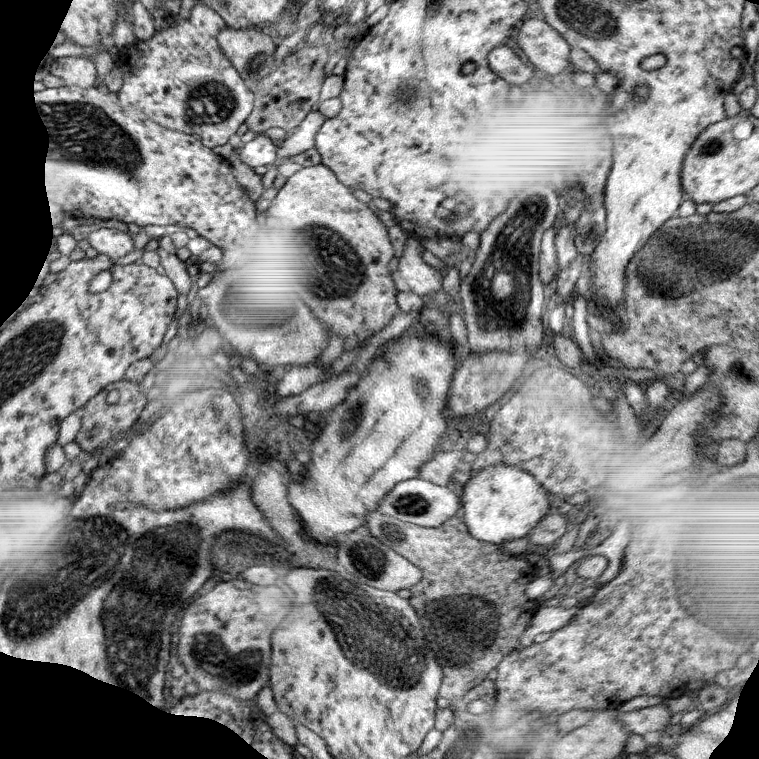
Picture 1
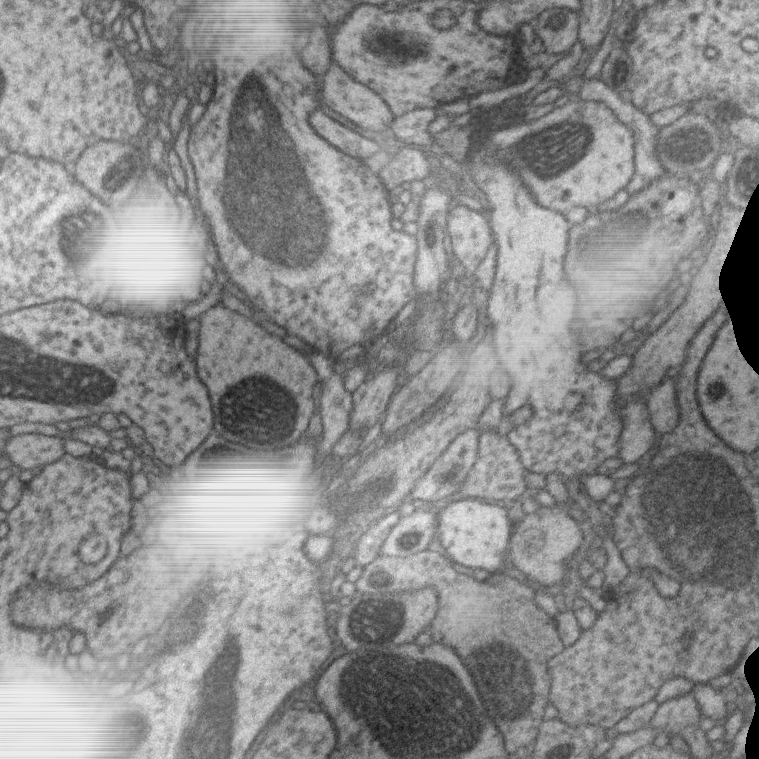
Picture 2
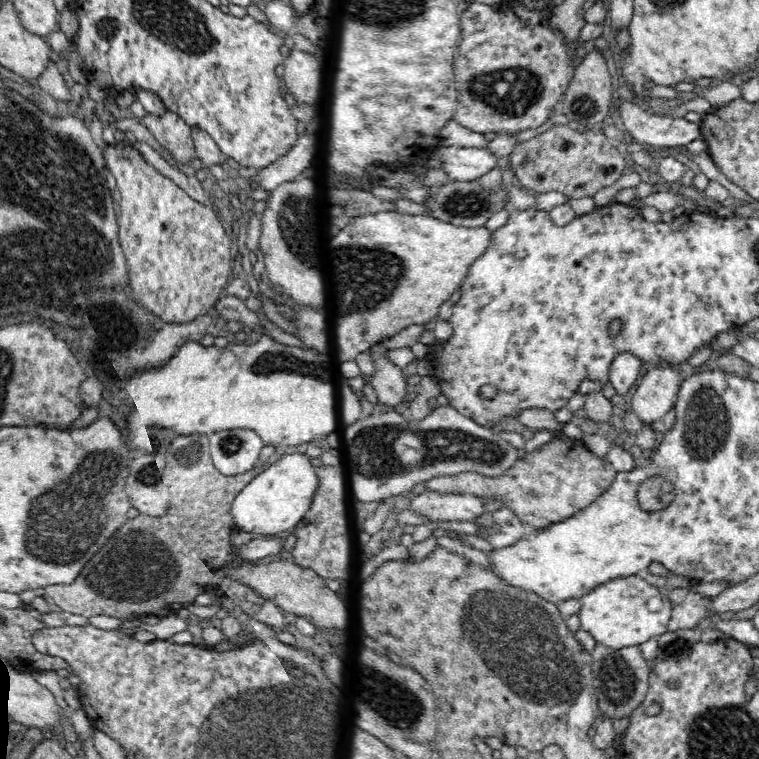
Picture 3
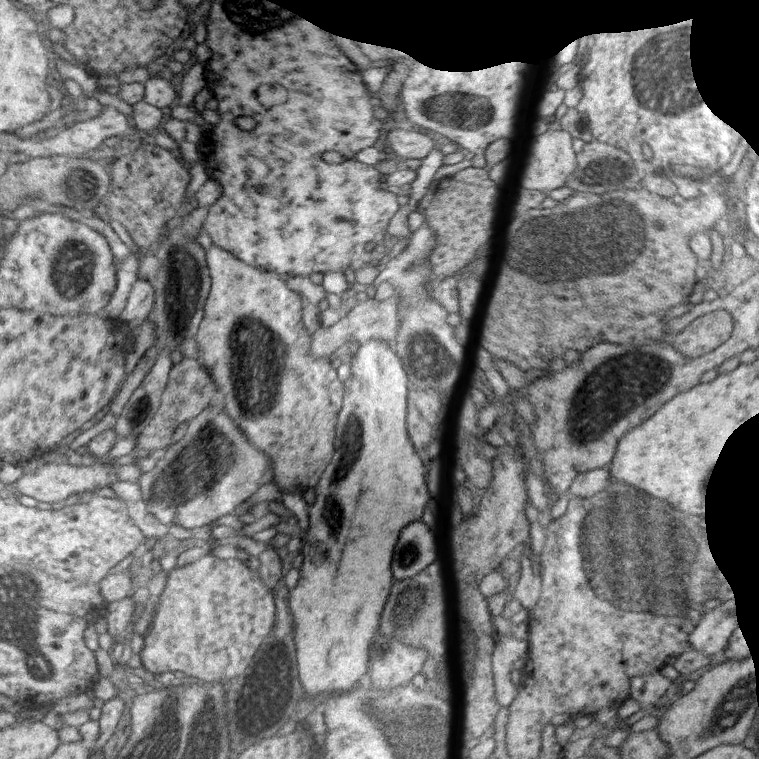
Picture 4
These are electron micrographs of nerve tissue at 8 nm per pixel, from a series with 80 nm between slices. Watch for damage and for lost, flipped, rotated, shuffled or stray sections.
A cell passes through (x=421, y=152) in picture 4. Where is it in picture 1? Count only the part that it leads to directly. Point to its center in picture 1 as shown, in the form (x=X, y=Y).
(x=547, y=50)

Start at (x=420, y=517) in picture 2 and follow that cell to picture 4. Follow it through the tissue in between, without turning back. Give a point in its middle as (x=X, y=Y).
(x=415, y=549)

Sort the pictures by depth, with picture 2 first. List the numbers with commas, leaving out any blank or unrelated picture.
2, 1, 3, 4

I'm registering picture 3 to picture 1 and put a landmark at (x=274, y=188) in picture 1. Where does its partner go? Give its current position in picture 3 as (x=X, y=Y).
(x=427, y=206)

